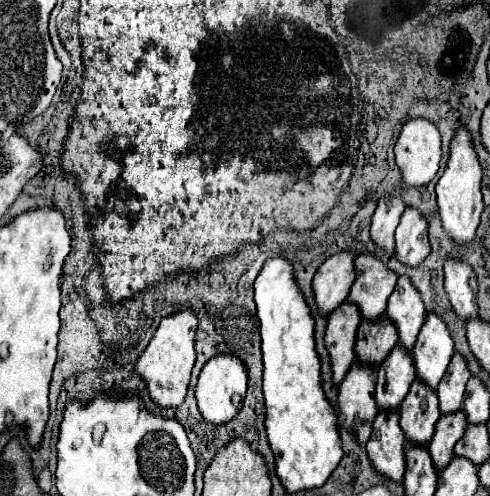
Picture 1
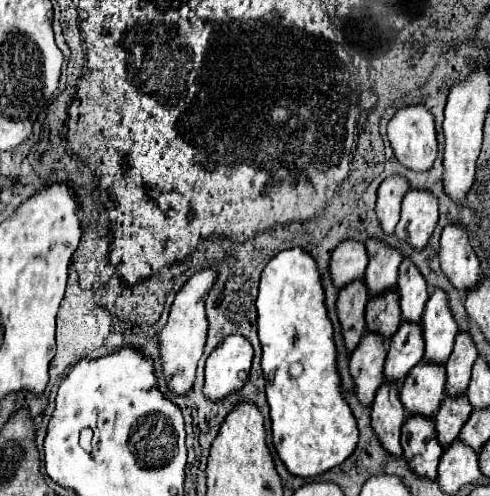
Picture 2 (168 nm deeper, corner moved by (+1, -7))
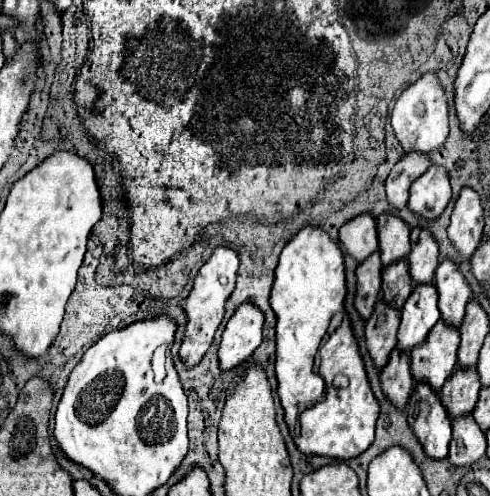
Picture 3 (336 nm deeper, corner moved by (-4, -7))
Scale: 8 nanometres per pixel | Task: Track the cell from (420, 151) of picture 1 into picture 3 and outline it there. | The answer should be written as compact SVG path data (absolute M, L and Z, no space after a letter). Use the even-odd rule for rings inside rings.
M434 73L422 75L416 83L412 83L396 101L392 117L390 117L394 135L406 153L432 153L442 147L448 137L448 105L446 95L438 83Z

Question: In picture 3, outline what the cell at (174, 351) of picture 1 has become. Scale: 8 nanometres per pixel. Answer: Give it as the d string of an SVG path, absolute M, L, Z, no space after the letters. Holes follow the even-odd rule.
M218 247L214 251L214 255L202 265L202 269L198 271L198 275L194 279L194 287L184 303L184 313L186 313L188 321L186 321L184 341L180 345L180 359L184 361L184 365L188 369L192 369L200 363L200 359L204 357L204 353L208 351L208 347L214 341L214 333L224 317L224 303L230 297L230 293L234 291L238 265L240 265L240 259L238 259L236 251L226 249L226 247Z

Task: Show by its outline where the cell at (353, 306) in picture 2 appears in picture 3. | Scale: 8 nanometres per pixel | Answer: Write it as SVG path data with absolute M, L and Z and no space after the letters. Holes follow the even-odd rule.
M378 251L374 255L370 255L364 263L358 265L356 269L356 299L354 299L354 307L360 313L360 317L364 321L370 319L372 311L374 311L374 303L378 301L380 295L380 273L382 273L382 265L380 265L380 255Z

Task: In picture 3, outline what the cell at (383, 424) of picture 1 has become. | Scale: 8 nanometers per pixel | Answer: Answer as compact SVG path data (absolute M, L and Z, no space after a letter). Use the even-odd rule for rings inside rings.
M394 349L388 365L380 373L380 385L390 403L398 409L404 409L414 389L414 381L410 379L410 357Z

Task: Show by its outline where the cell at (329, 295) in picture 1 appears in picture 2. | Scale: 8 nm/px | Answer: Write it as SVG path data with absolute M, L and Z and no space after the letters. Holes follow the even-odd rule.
M353 239L341 241L335 247L329 263L329 271L337 287L343 287L349 281L363 277L365 267L367 267L367 249L361 241L353 241Z

